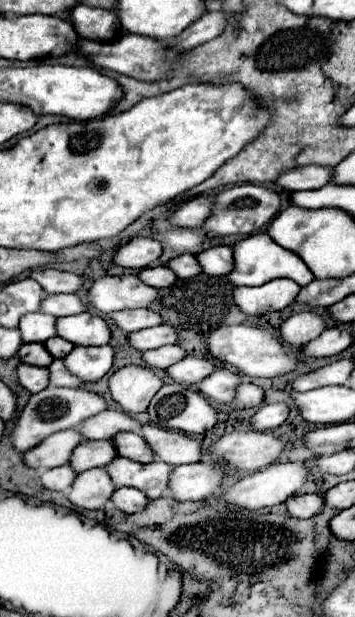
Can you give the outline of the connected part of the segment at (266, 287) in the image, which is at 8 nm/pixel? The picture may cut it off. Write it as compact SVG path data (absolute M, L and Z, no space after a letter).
M277 278L265 282L263 286L241 286L233 290L233 300L243 314L261 316L267 312L277 312L289 306L299 294L301 286L289 278Z

